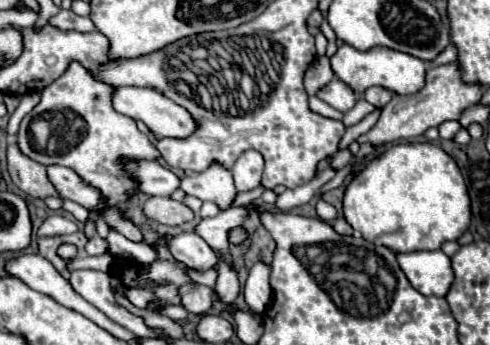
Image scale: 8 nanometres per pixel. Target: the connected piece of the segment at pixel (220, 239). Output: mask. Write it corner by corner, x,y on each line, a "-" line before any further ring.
250,201
248,205
242,205
242,207
230,207
226,211
220,211
216,217
206,217
202,219
194,233
200,235
216,253
218,257
222,257
224,263
228,263
230,267
234,267
234,261
232,261
232,255
230,255
230,247
228,247
228,231
232,227
238,227
242,225
242,221
246,219
246,215
254,209
258,209
260,203
258,201

